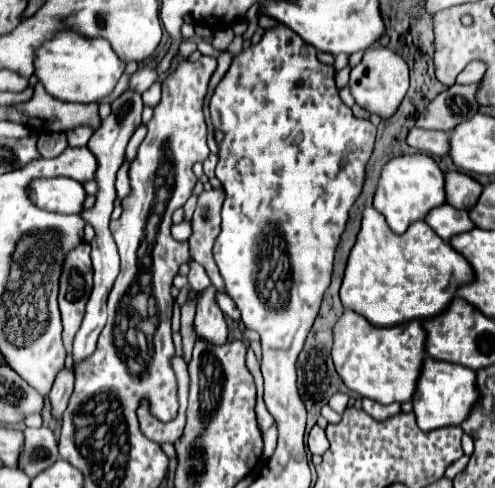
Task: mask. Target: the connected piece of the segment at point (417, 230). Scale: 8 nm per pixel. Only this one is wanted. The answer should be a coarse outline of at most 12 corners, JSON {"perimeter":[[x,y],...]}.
{"perimeter":[[366,208],[340,300],[376,326],[428,320],[474,278],[426,224]]}

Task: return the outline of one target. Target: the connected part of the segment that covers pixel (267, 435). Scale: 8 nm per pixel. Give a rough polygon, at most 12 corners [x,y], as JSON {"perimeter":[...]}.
{"perimeter":[[272,424],[264,434],[264,458],[276,450],[278,426]]}

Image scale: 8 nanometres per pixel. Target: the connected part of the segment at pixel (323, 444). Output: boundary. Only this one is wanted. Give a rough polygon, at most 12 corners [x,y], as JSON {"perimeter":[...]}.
{"perimeter":[[318,424],[308,434],[308,450],[324,454],[328,438]]}

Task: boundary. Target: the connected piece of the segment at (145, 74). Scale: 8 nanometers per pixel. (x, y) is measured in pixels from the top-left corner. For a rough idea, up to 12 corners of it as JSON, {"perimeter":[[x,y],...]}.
{"perimeter":[[154,66],[138,68],[130,78],[136,92],[148,90],[158,78]]}

